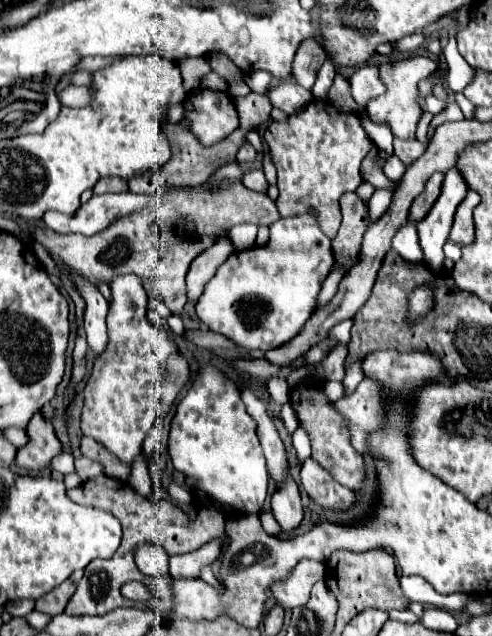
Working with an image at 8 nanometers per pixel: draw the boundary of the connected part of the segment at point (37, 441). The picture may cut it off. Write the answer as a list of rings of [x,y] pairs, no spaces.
[[[38,411],[34,413],[32,421],[26,427],[28,443],[18,449],[16,463],[22,469],[40,471],[48,467],[50,459],[60,453],[60,441],[54,435],[52,423],[44,421],[44,415]]]

